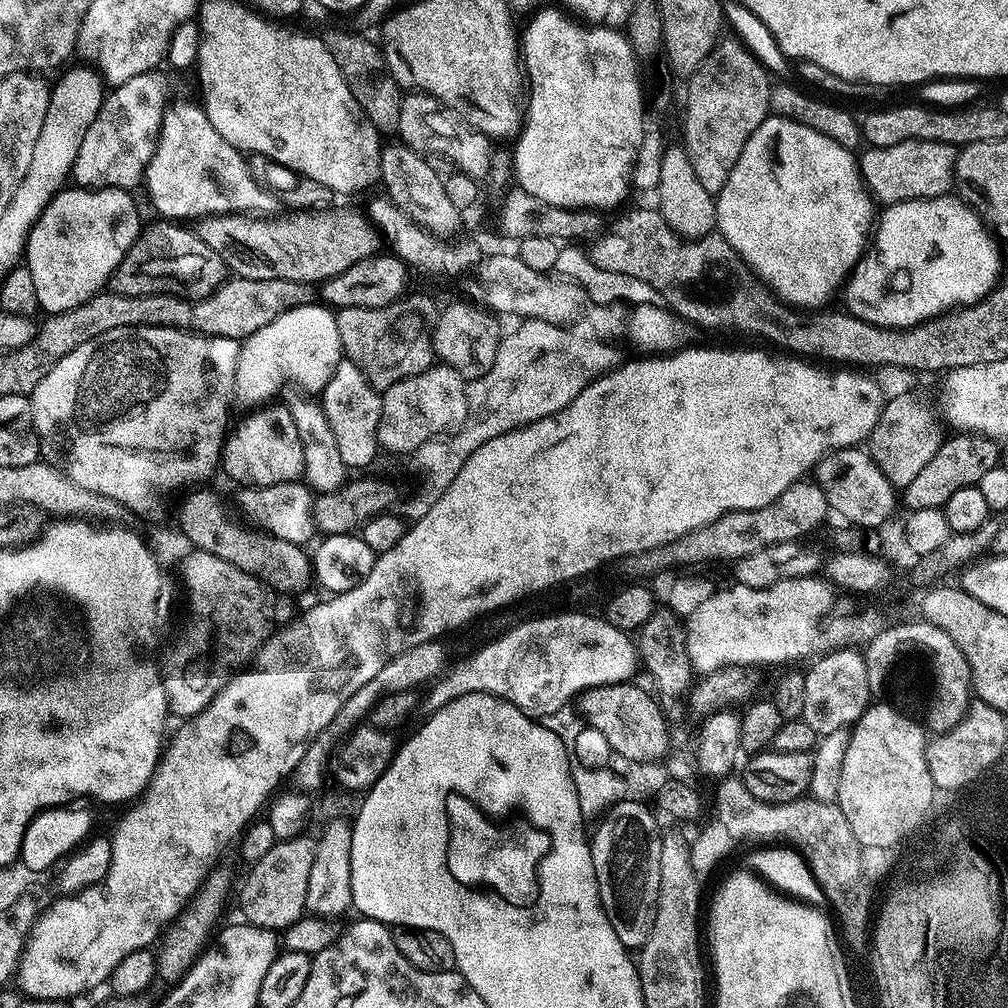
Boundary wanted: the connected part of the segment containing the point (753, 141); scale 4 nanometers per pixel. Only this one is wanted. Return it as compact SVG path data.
M769 115L767 120L750 134L734 170L730 170L730 178L726 178L726 186L722 186L720 192L715 193L716 198L716 226L719 235L734 246L736 253L742 257L748 264L749 268L755 272L763 284L767 284L772 289L772 293L784 301L789 306L795 306L800 310L820 310L825 307L824 304L832 295L841 291L842 285L852 274L852 269L860 257L864 255L870 244L870 233L874 228L874 212L872 216L872 204L874 197L868 191L868 186L860 174L860 166L853 149L844 148L834 138L826 138L826 134L818 134L818 130L810 130L810 126L802 126L793 120L787 120L781 116Z

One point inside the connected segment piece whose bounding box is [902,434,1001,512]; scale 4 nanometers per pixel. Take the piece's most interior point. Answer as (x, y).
(960, 462)

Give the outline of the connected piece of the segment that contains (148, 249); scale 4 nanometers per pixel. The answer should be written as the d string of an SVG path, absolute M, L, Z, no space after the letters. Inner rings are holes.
M167 218L157 221L141 227L140 235L112 272L111 291L127 296L170 294L193 302L206 299L224 283L230 272L228 265L193 229L191 232L183 223Z

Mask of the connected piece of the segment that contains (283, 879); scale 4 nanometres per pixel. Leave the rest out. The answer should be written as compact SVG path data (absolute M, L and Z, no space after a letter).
M308 834L295 836L293 840L276 843L270 854L247 869L240 884L240 912L243 923L254 927L283 930L305 915L306 882L310 878L310 866L314 862L315 839Z

